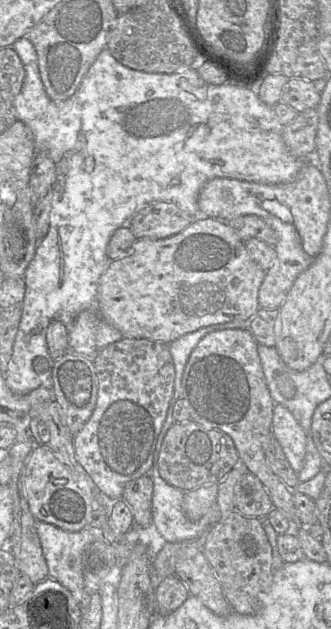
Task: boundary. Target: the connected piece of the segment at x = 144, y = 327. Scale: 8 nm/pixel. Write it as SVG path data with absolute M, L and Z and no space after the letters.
M198 216L180 233L164 239L137 239L127 253L115 260L111 260L98 286L99 314L102 320L119 330L123 338L144 338L170 344L188 333L210 325L228 322L248 322L260 309L258 292L265 274L266 272L251 257L244 242L226 222L206 216Z

